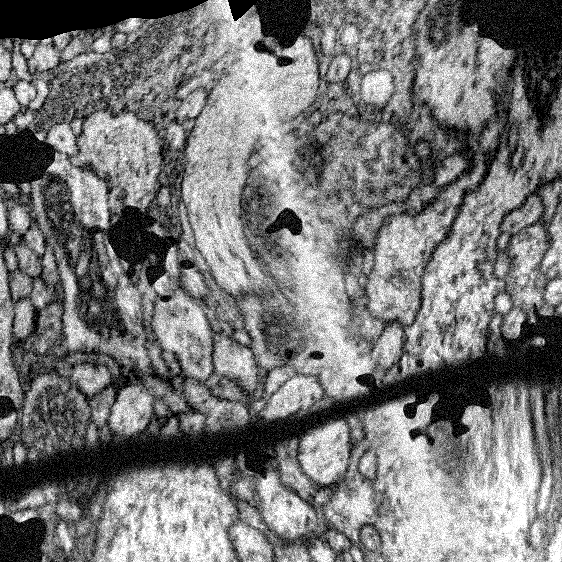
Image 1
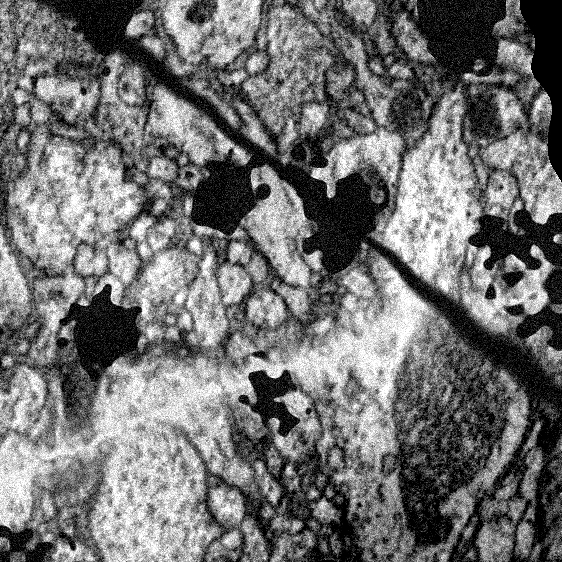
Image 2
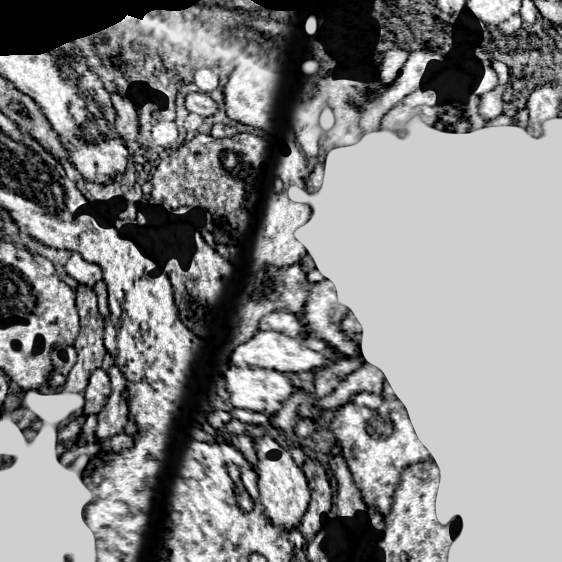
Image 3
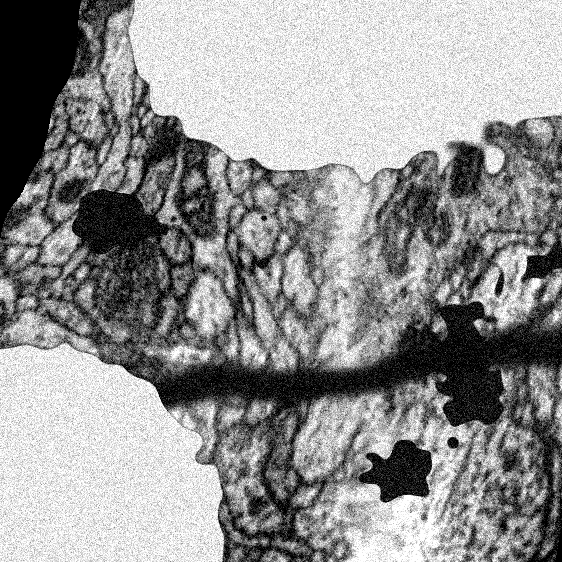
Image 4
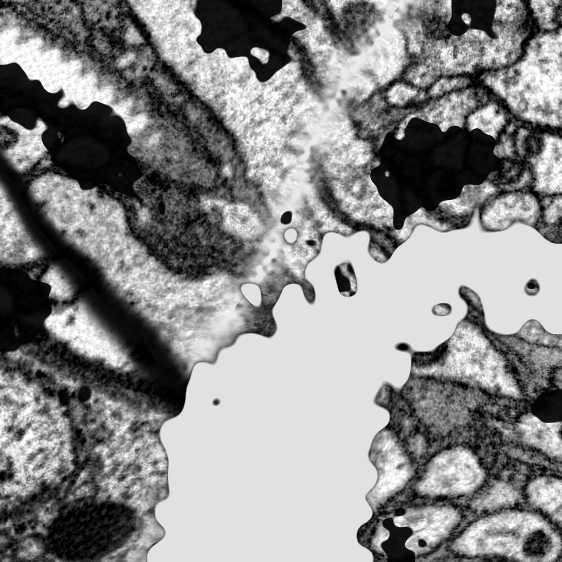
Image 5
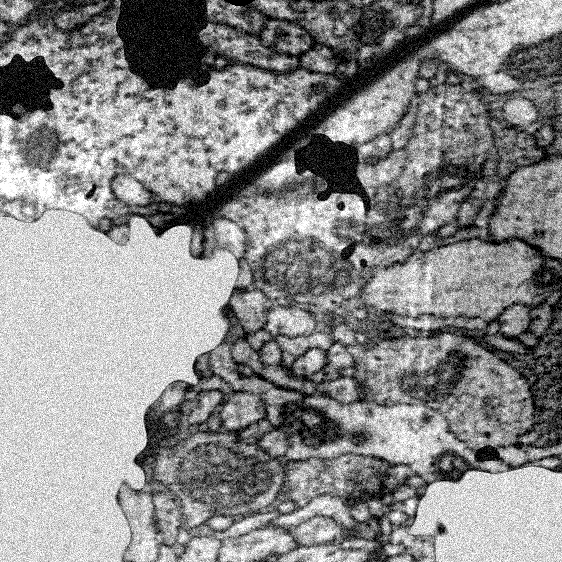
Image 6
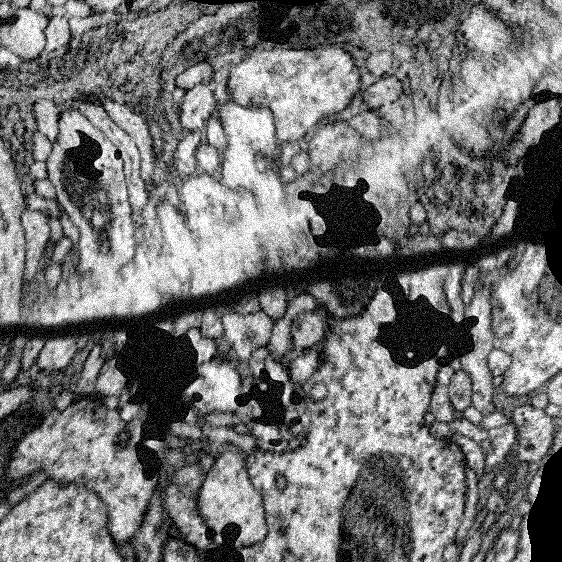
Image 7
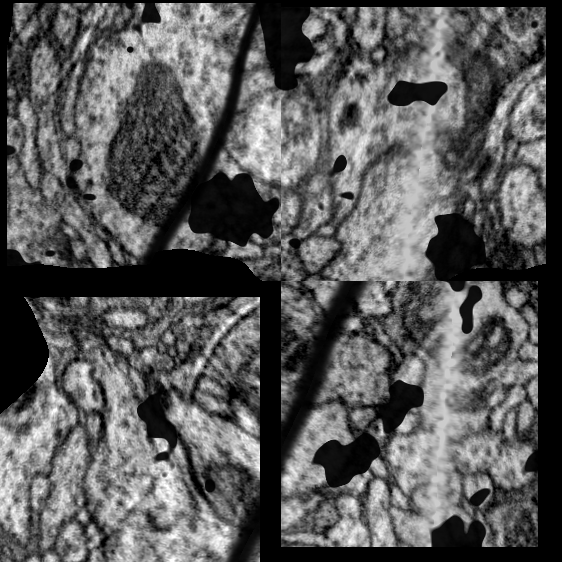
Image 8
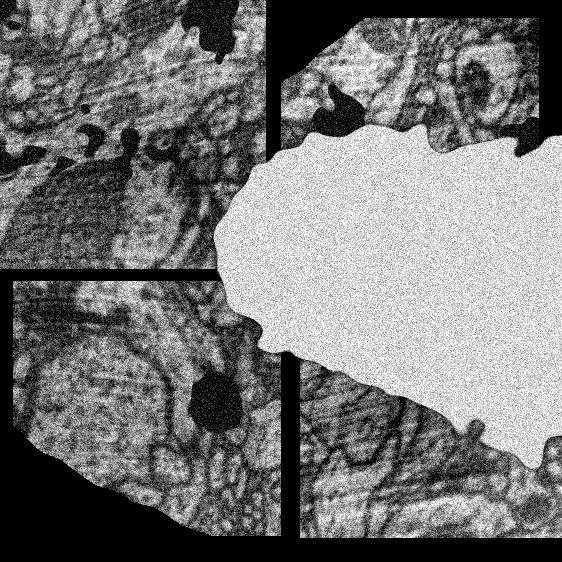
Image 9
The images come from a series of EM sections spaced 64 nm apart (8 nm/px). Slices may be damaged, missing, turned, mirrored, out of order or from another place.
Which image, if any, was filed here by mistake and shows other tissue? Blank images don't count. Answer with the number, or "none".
5

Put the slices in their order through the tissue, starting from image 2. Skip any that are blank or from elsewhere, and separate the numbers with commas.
2, 9, 8, 7, 3, 1, 4, 6

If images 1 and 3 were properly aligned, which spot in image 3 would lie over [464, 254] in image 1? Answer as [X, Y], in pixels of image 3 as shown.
[134, 283]

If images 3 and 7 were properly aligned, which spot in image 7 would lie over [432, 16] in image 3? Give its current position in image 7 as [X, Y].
[71, 46]

